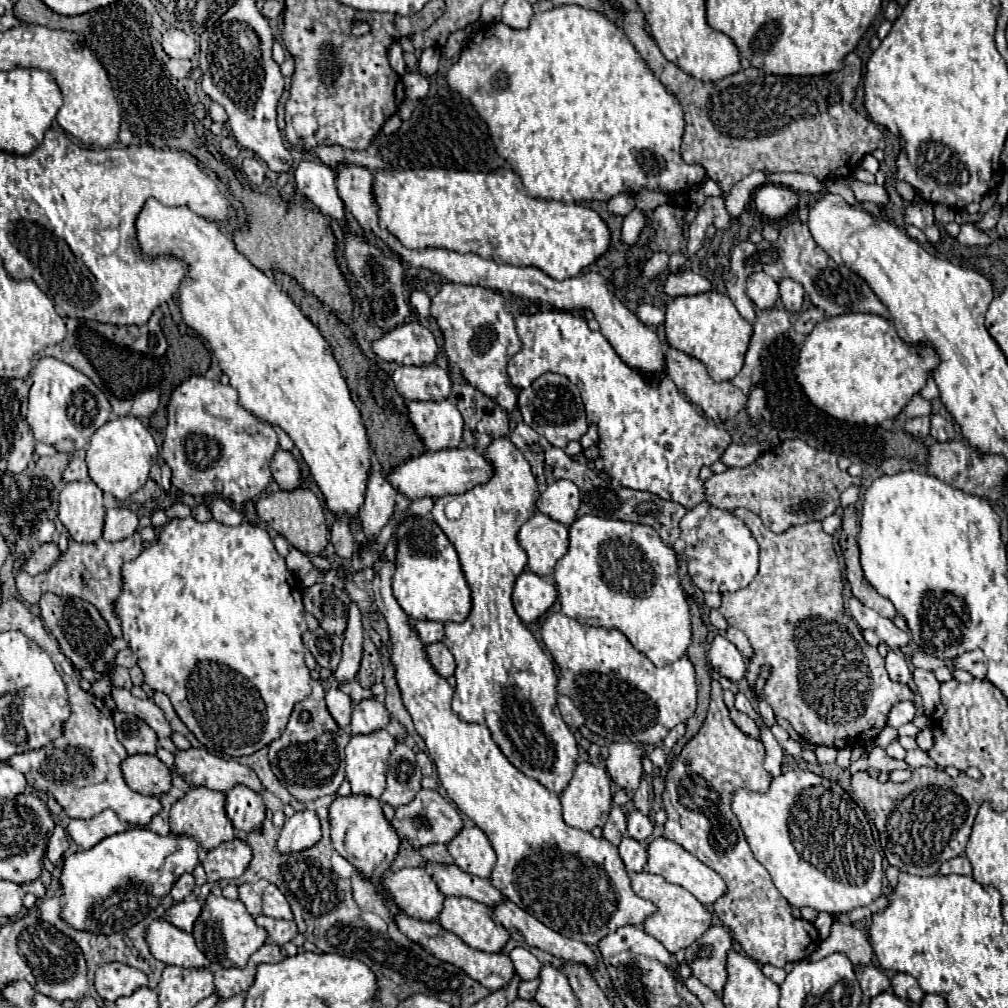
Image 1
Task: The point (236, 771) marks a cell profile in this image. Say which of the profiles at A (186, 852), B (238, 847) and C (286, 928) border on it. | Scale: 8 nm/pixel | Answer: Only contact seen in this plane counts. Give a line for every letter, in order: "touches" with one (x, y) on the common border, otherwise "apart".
A: apart
B: apart
C: apart

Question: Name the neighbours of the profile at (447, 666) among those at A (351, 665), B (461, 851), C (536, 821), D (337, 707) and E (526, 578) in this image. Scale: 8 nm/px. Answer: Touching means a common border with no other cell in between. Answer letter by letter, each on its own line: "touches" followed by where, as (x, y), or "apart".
A: apart
B: apart
C: touches (433, 667)
D: apart
E: apart

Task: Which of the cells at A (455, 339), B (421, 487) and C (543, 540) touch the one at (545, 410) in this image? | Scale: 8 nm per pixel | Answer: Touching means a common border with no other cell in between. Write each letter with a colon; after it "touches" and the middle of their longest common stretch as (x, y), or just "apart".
A: touches (517, 400)
B: apart
C: apart

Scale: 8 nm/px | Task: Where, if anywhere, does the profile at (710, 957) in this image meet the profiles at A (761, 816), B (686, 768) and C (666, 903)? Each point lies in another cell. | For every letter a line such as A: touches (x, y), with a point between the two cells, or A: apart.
A: apart
B: touches (729, 931)
C: touches (695, 940)

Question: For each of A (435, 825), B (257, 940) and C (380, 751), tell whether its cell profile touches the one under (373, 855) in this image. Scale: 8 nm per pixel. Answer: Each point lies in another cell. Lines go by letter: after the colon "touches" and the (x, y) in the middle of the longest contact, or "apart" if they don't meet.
A: touches (395, 829)
B: apart
C: touches (365, 795)

